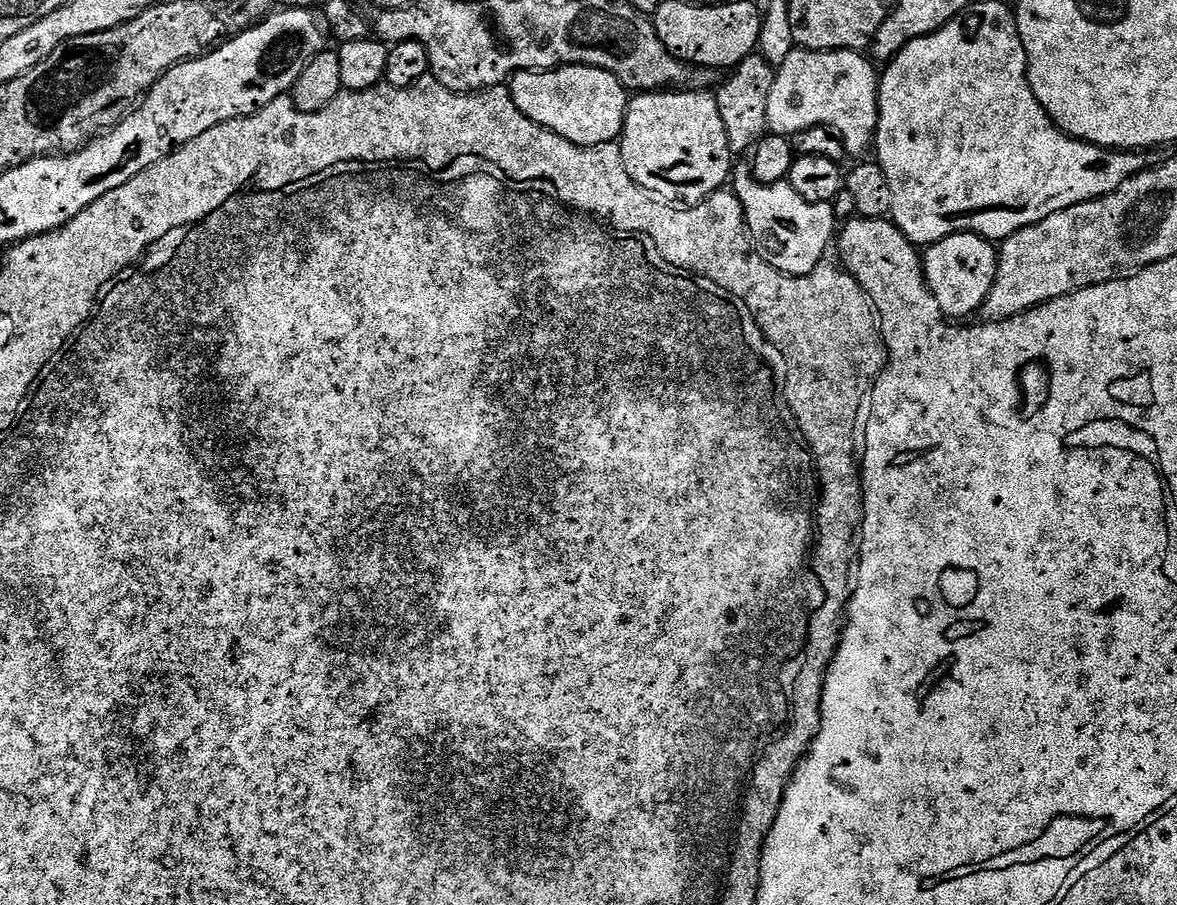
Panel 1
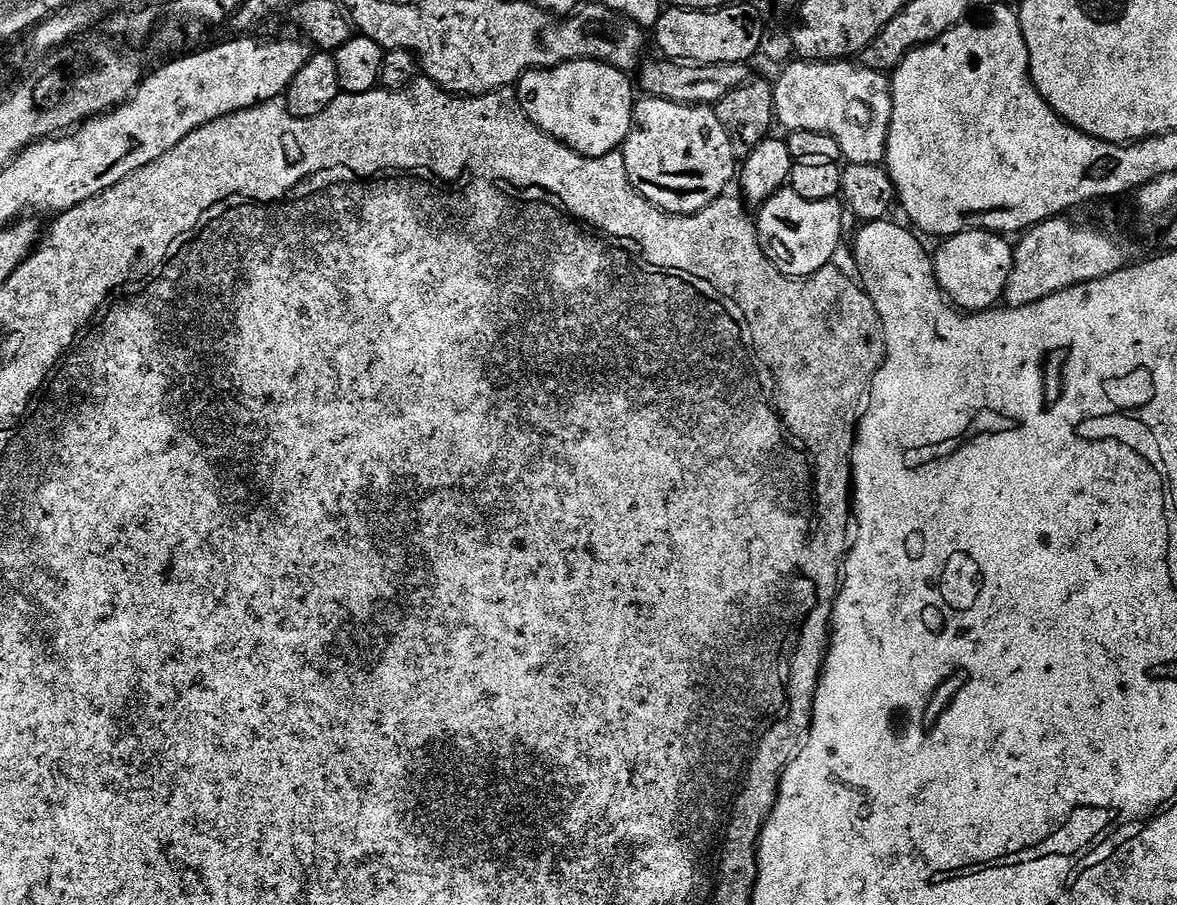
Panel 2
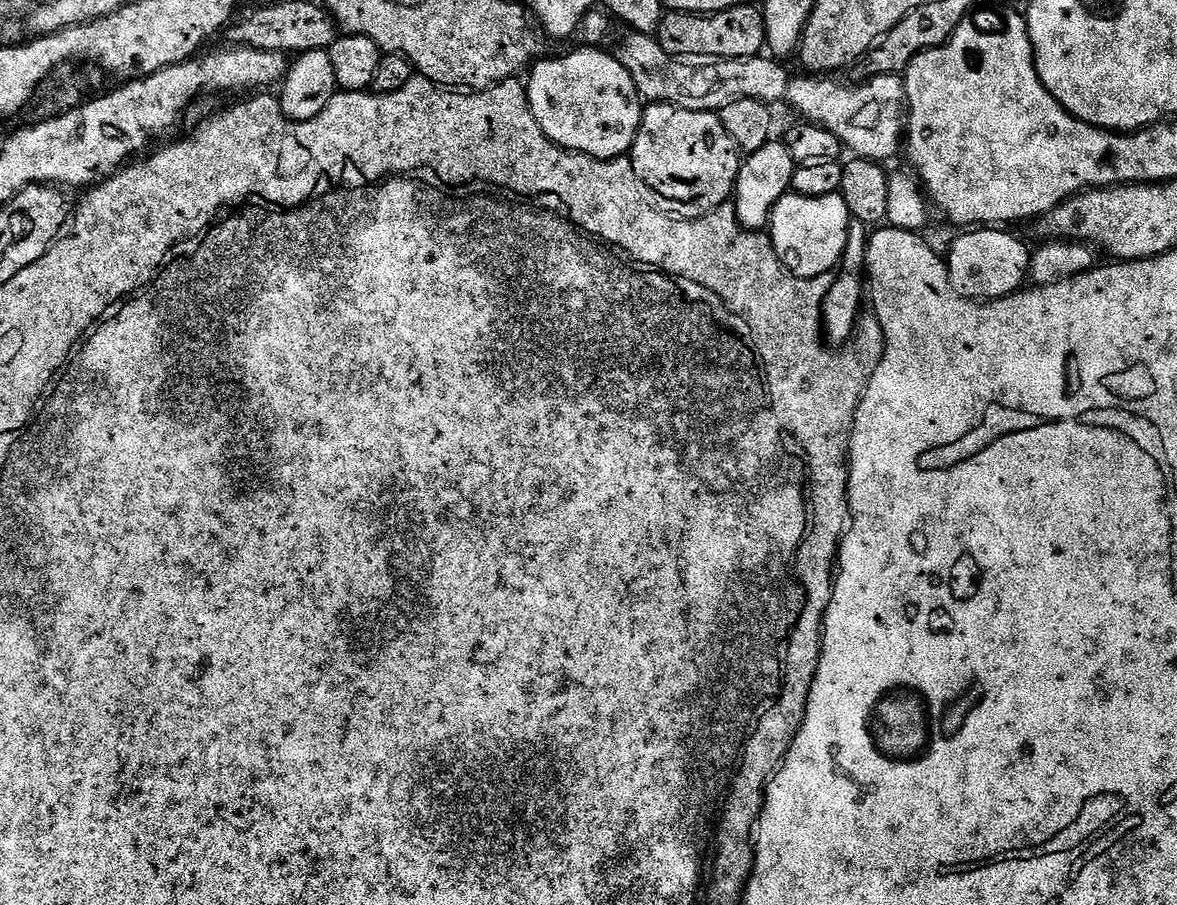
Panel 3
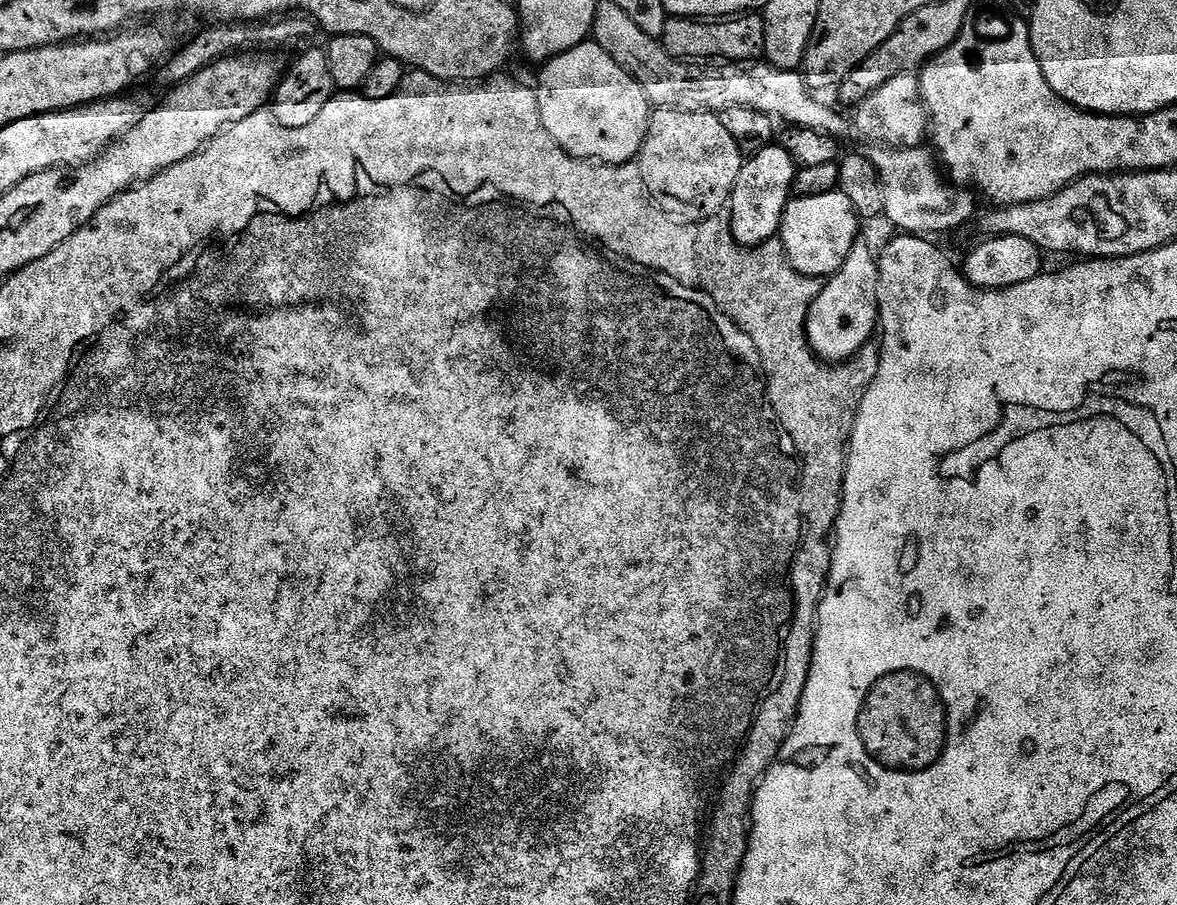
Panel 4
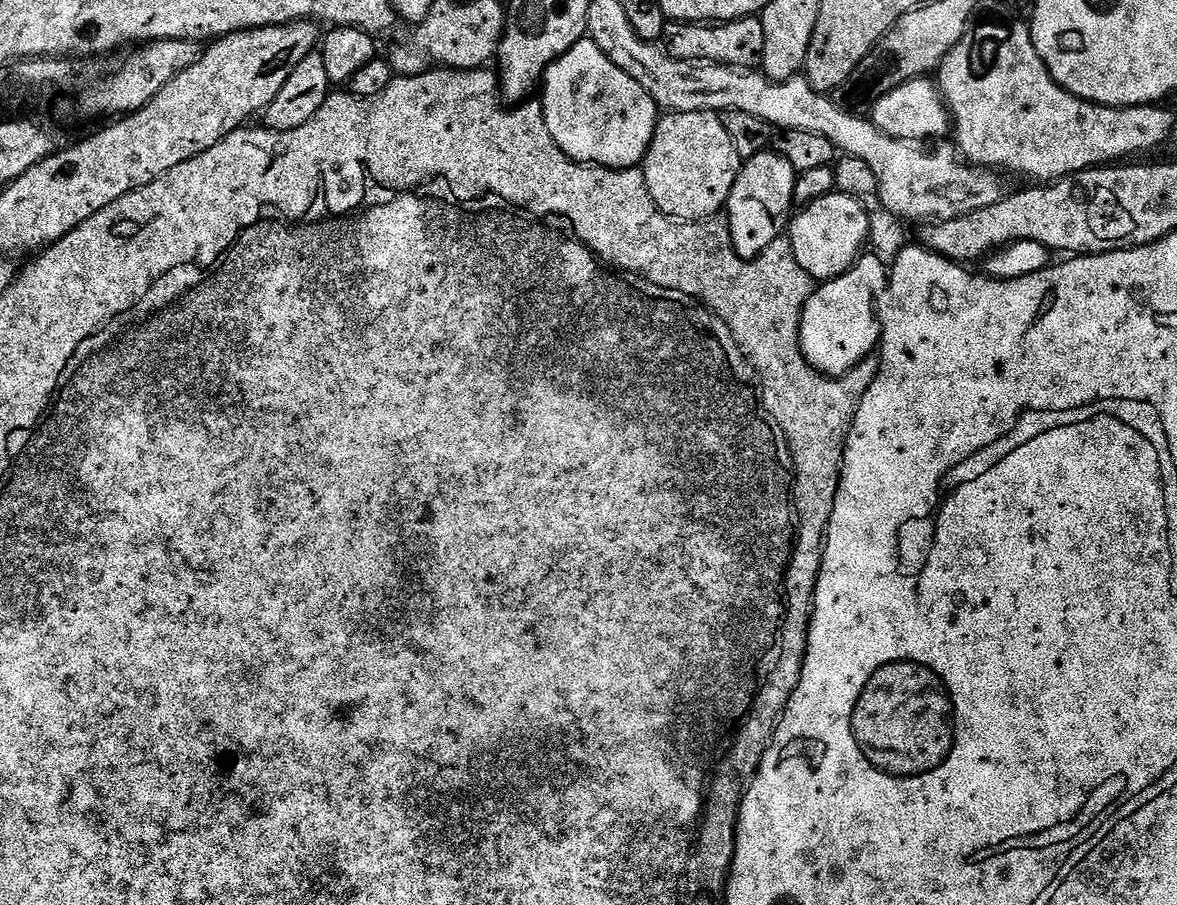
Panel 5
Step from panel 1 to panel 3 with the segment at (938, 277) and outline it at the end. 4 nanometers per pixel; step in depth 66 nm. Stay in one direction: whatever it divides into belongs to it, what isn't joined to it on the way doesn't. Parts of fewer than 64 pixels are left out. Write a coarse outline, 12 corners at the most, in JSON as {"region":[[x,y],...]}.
{"region":[[1000,226],[946,251],[957,294],[983,302],[1025,287],[1032,252]]}

